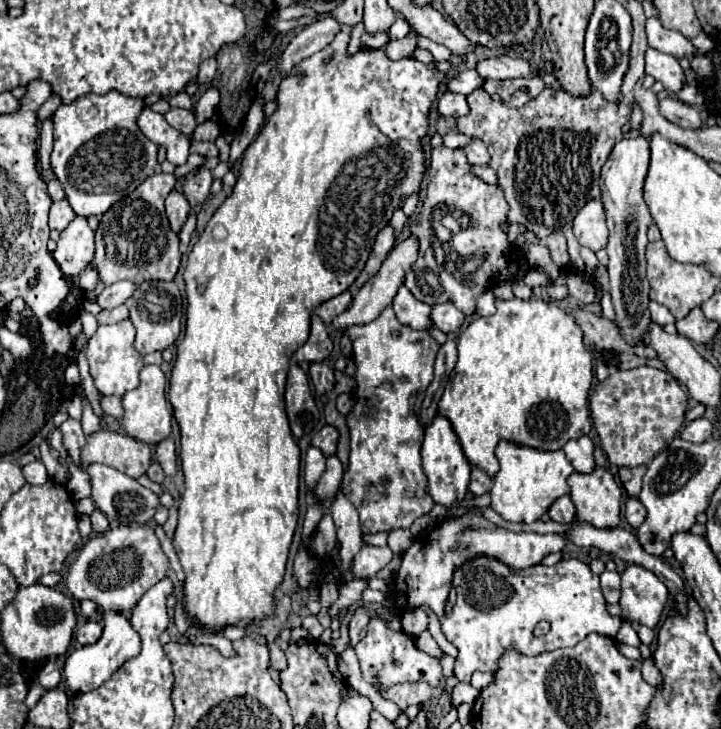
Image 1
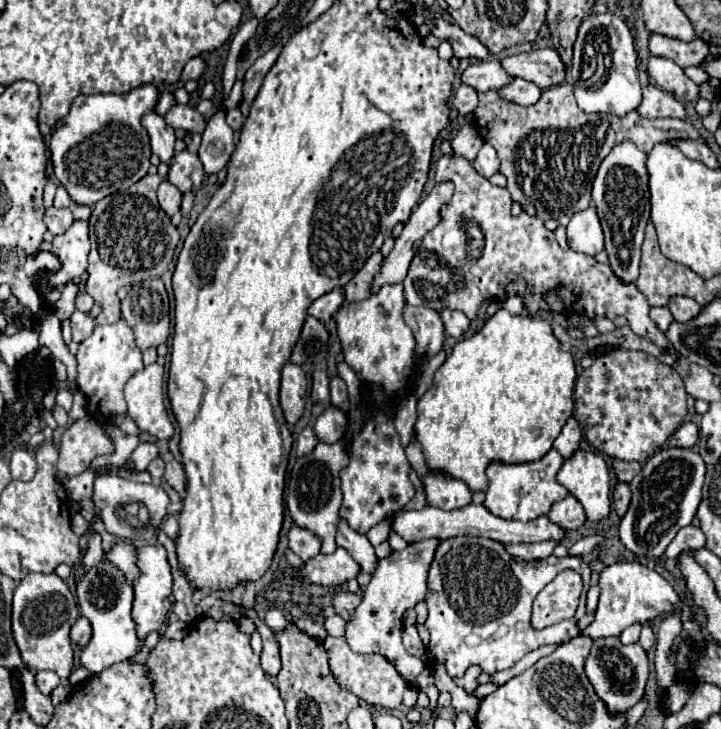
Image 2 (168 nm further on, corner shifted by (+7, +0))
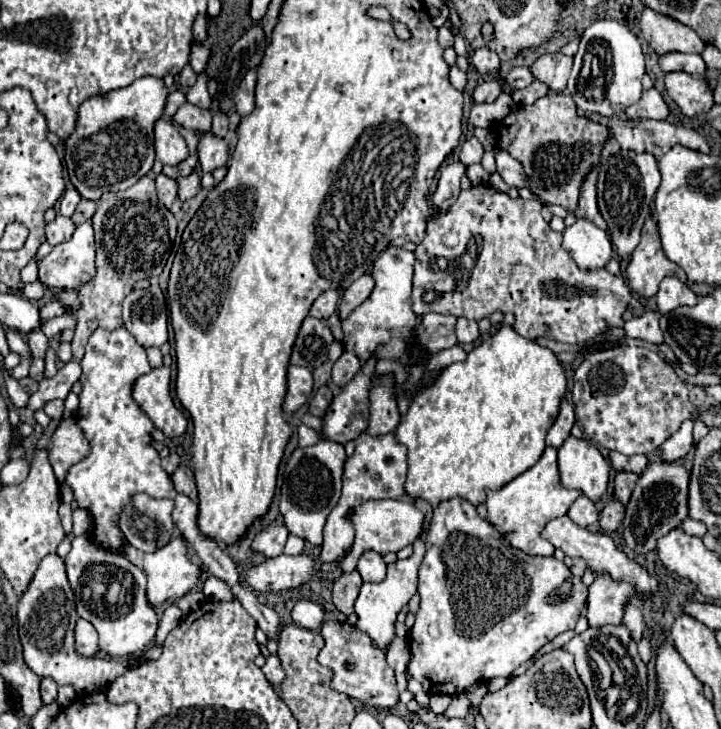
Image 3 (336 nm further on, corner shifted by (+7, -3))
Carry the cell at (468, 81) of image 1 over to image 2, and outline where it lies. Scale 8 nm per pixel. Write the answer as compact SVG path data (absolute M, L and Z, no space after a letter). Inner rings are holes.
M481 60L473 62L461 76L461 80L467 86L473 86L477 92L487 92L487 90L499 90L501 86L507 86L513 78L505 74L505 68L501 66L499 60Z

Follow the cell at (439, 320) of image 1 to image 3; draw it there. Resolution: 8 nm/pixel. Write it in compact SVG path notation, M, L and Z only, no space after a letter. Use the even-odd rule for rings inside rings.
M459 317L457 319L457 325L455 325L455 331L457 331L457 339L459 343L473 343L477 337L479 337L479 329L477 329L477 323L475 321L469 321L465 317Z

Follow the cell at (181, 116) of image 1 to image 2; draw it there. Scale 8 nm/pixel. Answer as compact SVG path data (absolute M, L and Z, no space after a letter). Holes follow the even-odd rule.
M177 104L173 106L167 114L165 114L165 122L173 128L183 128L189 130L193 134L201 134L207 126L205 118L197 112L197 108L189 106L189 104Z

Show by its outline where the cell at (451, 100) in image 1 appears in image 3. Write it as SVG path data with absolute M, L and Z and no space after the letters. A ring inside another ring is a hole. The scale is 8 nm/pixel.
M485 81L475 87L473 91L473 103L493 103L501 93L501 87L497 81Z

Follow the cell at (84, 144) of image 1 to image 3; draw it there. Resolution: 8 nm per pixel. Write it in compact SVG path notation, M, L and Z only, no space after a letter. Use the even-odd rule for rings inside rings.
M141 77L125 89L91 97L79 105L75 131L65 141L65 165L83 199L97 201L103 193L129 189L151 171L155 161L153 123L163 115L167 93L163 79Z

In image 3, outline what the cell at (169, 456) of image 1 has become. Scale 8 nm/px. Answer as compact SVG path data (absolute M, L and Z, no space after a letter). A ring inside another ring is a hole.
M179 465L177 471L171 475L173 487L177 493L187 495L189 499L197 501L197 489L195 489L195 479L193 479L193 471L187 465Z

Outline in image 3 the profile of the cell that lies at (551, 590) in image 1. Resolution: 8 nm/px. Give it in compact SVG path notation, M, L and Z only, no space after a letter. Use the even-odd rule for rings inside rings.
M453 497L449 501L441 501L433 509L433 521L425 543L427 555L419 569L421 607L415 615L413 629L409 631L411 661L407 665L407 673L421 681L429 695L457 695L473 685L473 681L509 677L523 661L531 659L559 633L575 629L587 599L587 587L581 577L575 577L569 567L555 557L529 557L513 549L491 523L477 515L475 507L467 499ZM565 579L571 579L575 589L571 599L561 605L547 605L545 597L549 591Z

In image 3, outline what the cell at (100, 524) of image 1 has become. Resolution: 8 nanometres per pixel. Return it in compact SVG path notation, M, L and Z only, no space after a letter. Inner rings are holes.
M77 507L73 511L73 533L75 535L87 535L89 531L91 531L91 515L85 509Z

